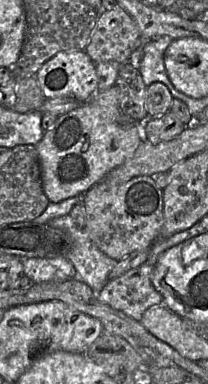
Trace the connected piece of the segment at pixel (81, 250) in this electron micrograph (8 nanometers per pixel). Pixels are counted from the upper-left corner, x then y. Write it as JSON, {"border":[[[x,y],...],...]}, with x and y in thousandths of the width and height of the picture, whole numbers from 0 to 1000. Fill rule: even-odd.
{"border":[[[337,557],[231,578],[332,609],[341,643],[313,669],[365,701],[365,724],[413,737],[457,763],[486,758],[524,732],[524,711],[563,680],[490,659],[433,625],[413,594],[380,591]]]}

